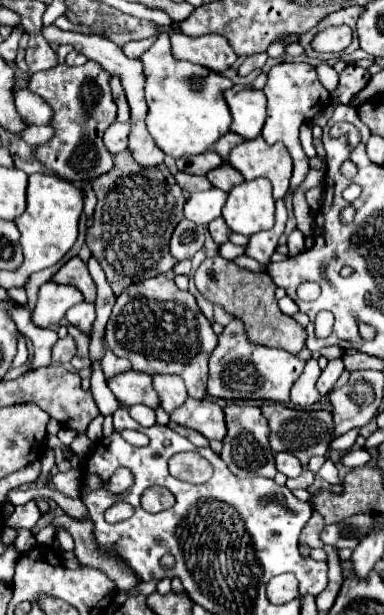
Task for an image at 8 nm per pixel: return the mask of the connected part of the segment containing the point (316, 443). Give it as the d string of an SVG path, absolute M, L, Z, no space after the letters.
M265 403L261 405L265 419L269 421L269 445L277 451L289 451L299 457L301 463L307 463L313 455L321 455L329 445L329 435L333 431L333 417L329 411L309 411L309 409L291 409L281 403Z

